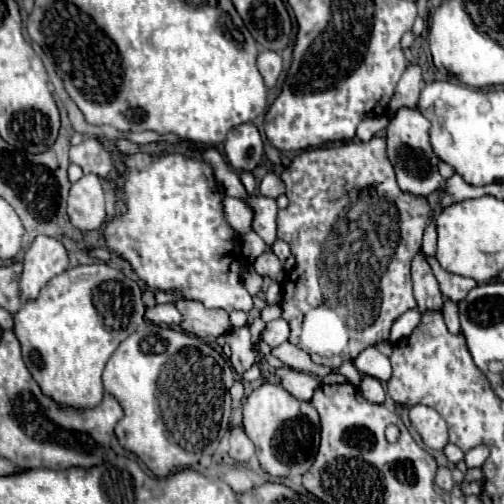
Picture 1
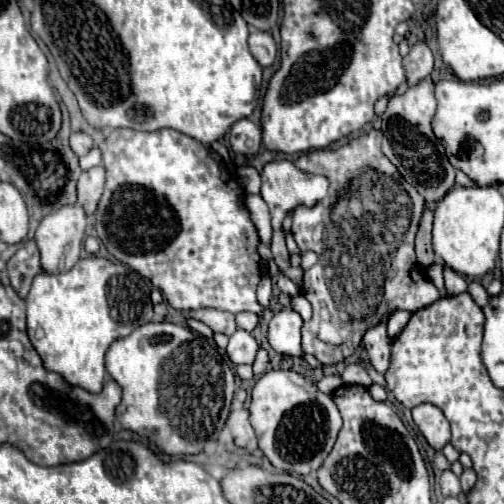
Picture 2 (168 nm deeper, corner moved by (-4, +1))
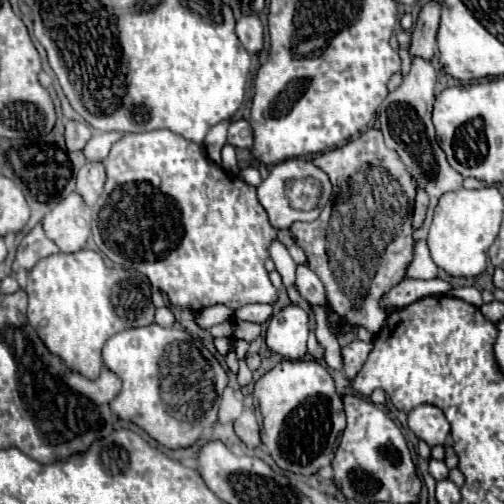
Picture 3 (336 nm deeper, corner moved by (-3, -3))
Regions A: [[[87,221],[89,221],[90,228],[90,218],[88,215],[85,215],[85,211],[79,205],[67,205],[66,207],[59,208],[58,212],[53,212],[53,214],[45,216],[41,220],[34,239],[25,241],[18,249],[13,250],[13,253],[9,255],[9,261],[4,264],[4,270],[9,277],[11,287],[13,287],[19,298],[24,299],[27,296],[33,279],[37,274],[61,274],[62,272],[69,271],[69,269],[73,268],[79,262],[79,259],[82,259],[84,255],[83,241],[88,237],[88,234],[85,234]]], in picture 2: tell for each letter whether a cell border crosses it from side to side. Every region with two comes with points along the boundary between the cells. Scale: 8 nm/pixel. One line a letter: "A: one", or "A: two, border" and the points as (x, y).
A: two, border (34, 239), (39, 255), (40, 272)

